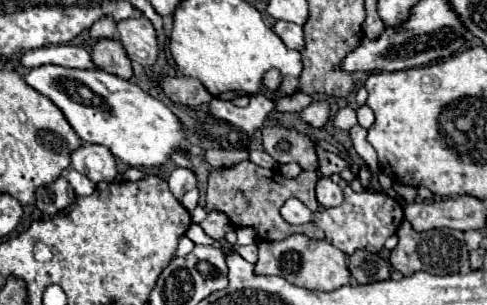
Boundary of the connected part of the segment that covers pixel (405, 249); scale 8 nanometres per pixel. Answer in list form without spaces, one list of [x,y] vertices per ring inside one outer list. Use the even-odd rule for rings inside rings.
[[[402,221],[398,227],[398,245],[390,253],[390,263],[402,275],[414,275],[416,271],[428,271],[434,275],[450,275],[464,271],[462,267],[468,263],[468,249],[464,243],[464,233],[456,229],[432,229],[432,231],[414,231],[408,221]]]

